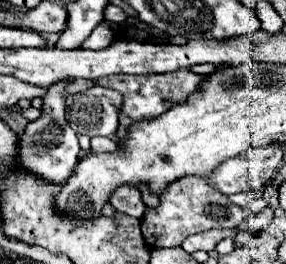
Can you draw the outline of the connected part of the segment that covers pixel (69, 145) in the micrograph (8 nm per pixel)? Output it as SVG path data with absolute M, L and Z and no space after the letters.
M61 79L53 85L47 87L47 93L43 97L43 107L41 107L41 117L27 123L25 131L19 137L17 143L17 167L23 171L33 173L45 183L51 185L61 185L69 179L73 173L73 167L77 165L77 155L79 155L79 143L77 143L77 133L71 129L67 117L65 117L65 99L67 99L67 85L71 79Z

